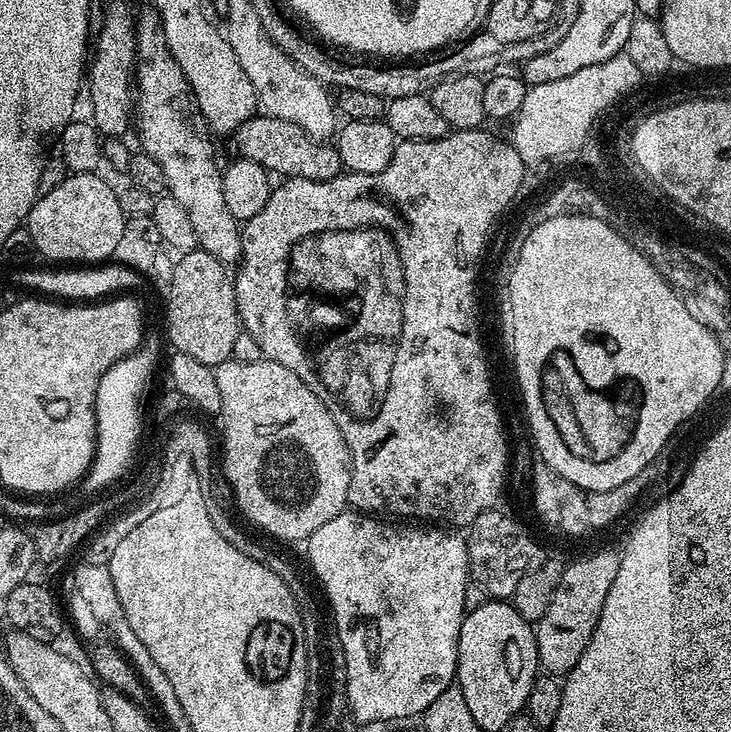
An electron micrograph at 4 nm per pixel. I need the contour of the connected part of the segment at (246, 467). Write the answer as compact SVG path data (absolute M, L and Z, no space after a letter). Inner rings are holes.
M267 358L258 363L244 363L230 359L215 365L213 372L218 385L218 394L222 394L222 406L218 419L220 419L220 440L224 443L224 476L228 479L233 494L236 495L236 504L240 507L241 514L254 527L261 528L262 531L269 532L270 535L277 536L280 540L307 541L308 537L314 534L314 530L320 529L326 522L330 522L330 518L334 518L349 507L348 491L350 490L352 459L350 450L346 446L346 438L342 438L342 430L338 430L338 422L334 422L330 410L315 396L310 386L306 386L306 382L302 382L292 370L280 363L274 363Z

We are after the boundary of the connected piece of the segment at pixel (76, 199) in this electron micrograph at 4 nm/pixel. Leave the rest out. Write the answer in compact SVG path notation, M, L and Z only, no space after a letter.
M96 172L70 174L50 194L36 197L36 205L28 211L26 221L30 235L37 248L43 248L41 255L49 254L50 262L71 262L76 266L92 266L97 262L115 257L118 242L122 242L126 231L126 217L117 189L111 188Z

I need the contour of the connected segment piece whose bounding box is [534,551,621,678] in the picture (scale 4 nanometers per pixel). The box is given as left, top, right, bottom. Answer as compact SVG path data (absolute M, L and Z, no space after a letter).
M592 552L582 560L576 560L564 569L554 596L546 607L546 614L535 621L536 649L540 659L540 668L545 673L557 678L563 677L575 664L578 658L590 646L590 638L594 638L594 630L598 626L598 618L602 614L602 606L606 606L606 594L610 594L610 586L614 586L614 578L618 575L621 553L617 552Z

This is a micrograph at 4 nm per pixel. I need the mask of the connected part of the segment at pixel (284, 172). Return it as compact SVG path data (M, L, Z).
M257 114L251 120L247 120L241 128L236 129L234 133L236 139L236 148L243 159L250 162L258 162L269 173L280 175L280 178L306 178L307 180L330 180L335 176L341 175L342 165L340 155L336 152L335 147L331 143L325 142L323 139L307 136L302 130L302 126L294 126L294 122L282 122L281 120L273 120L267 114Z

